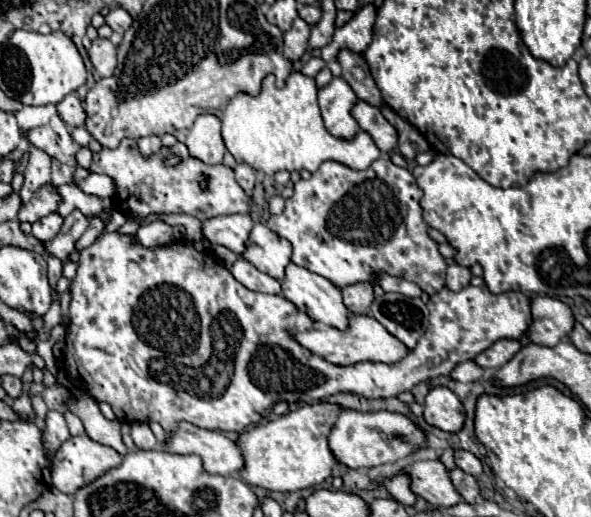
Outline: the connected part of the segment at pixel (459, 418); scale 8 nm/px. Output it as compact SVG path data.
M438 386L426 396L424 420L444 432L460 432L466 412L454 392L450 392L446 386Z

